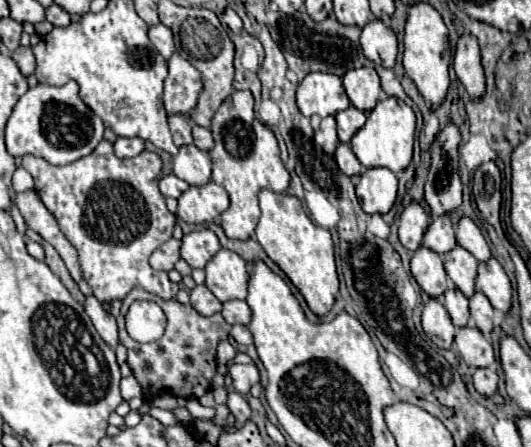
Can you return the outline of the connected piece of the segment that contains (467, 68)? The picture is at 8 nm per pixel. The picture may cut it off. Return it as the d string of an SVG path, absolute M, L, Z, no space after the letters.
M464 34L458 40L456 56L454 56L454 70L472 100L478 100L486 94L486 76L480 64L480 48L474 36Z

